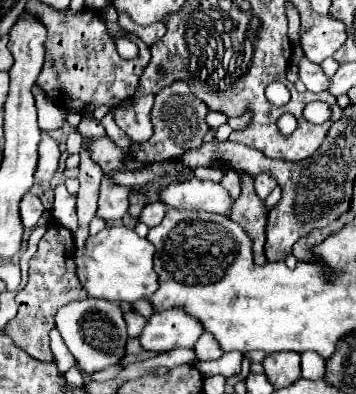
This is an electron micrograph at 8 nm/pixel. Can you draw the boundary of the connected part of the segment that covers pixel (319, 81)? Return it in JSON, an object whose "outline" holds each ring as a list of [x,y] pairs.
{"outline":[[[300,47],[294,49],[292,63],[298,67],[300,81],[306,85],[308,91],[312,91],[312,93],[320,93],[320,91],[324,91],[324,89],[328,87],[328,77],[324,75],[322,67],[310,63],[310,61],[302,55],[302,49],[300,49]]]}

